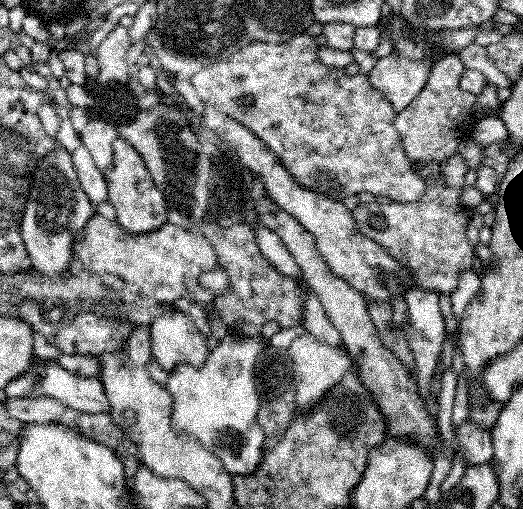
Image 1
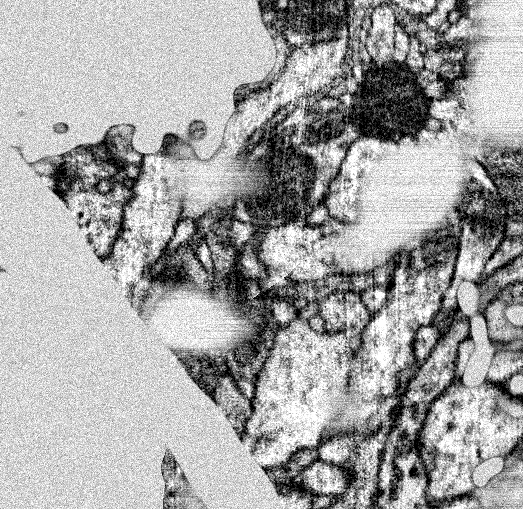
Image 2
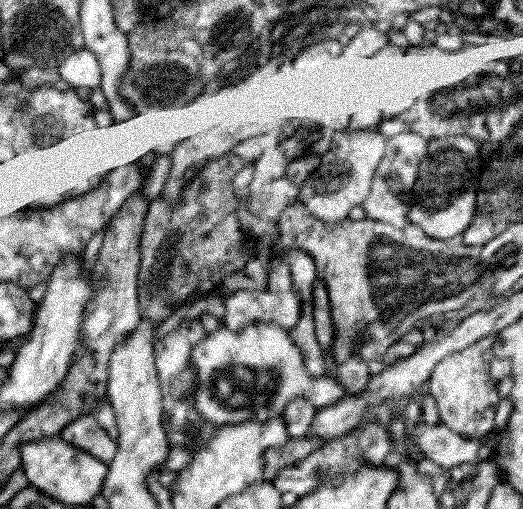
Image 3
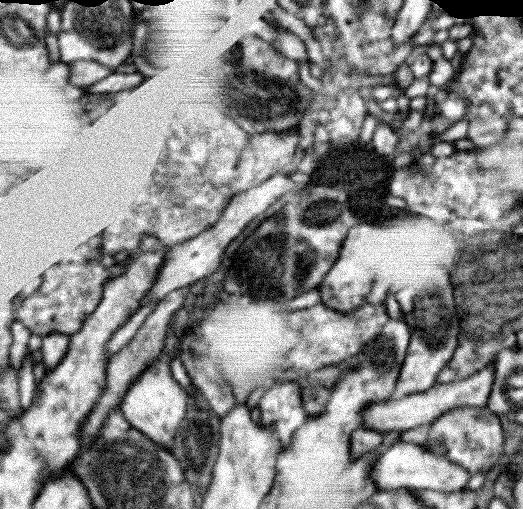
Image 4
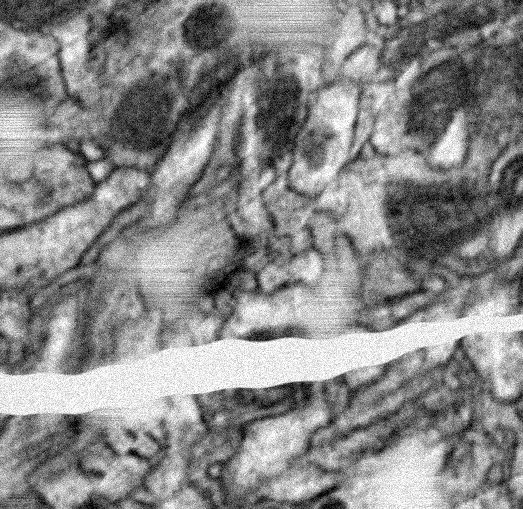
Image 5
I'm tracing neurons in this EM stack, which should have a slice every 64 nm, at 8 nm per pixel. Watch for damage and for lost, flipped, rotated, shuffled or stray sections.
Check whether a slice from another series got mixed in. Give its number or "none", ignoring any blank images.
none

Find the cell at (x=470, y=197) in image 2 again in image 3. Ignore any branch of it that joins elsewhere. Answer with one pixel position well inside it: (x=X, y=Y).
(x=445, y=190)

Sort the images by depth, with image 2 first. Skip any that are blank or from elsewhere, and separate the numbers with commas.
2, 4, 1, 5, 3

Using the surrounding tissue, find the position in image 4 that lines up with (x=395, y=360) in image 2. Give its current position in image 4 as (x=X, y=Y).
(x=324, y=455)

